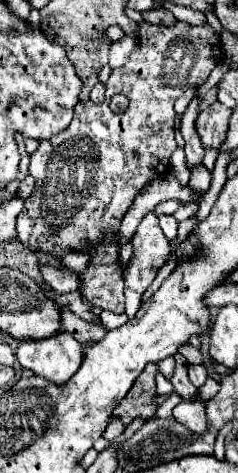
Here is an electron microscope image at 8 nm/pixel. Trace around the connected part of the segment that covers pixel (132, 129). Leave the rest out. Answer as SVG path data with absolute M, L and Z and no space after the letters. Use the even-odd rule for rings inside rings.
M179 21L173 27L151 23L139 25L139 47L123 67L113 69L105 83L107 93L125 93L129 97L125 113L117 115L109 111L109 101L101 105L81 101L75 107L75 117L69 127L57 137L41 141L39 149L31 155L29 173L35 177L35 191L17 217L17 237L37 257L39 265L61 269L67 253L85 253L85 245L99 245L105 235L119 231L121 219L131 207L135 195L149 181L157 179L159 173L167 171L169 157L177 149L173 133L173 103L191 85L201 85L221 57L221 41L207 23L195 27Z

